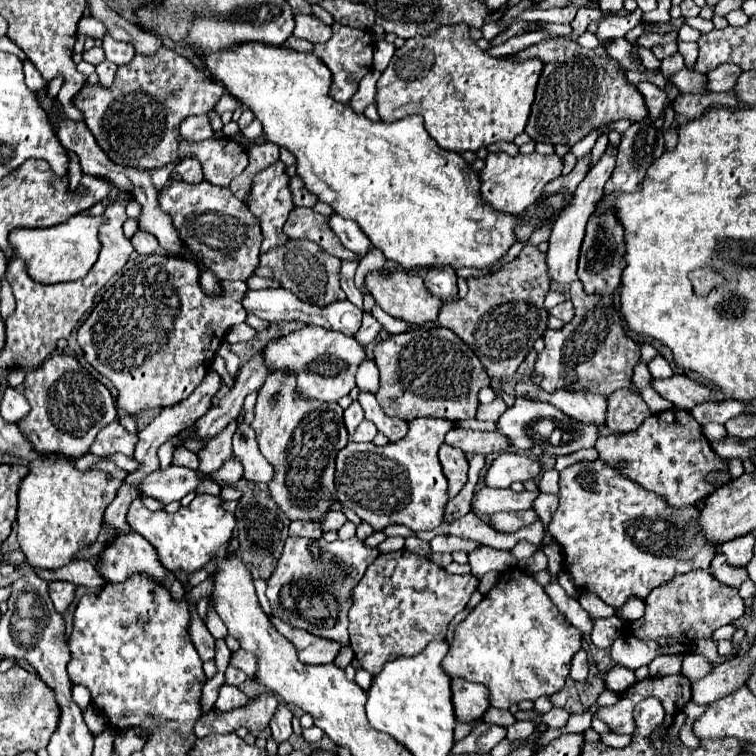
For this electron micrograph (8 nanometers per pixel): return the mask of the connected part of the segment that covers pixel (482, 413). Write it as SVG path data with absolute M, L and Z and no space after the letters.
M498 397L494 403L490 403L490 405L480 405L480 407L478 407L476 419L480 419L480 421L496 421L504 411L506 411L506 405L504 405L504 401Z

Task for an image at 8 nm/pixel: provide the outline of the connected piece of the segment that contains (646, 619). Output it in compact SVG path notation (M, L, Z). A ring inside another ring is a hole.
M694 571L690 575L680 575L674 583L652 591L646 599L646 615L628 625L630 633L640 639L658 639L658 637L680 637L684 635L690 643L698 639L708 639L714 629L734 623L746 611L744 599L738 595L738 589L724 587L708 571Z

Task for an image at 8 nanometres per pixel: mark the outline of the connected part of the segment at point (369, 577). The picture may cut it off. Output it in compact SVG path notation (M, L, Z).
M406 549L380 555L352 593L348 633L358 665L376 675L390 659L416 655L430 641L446 641L450 621L468 605L476 587L474 575L448 575Z

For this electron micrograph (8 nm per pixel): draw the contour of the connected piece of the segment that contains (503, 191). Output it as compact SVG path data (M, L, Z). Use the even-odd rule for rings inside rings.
M488 153L486 165L480 171L480 195L482 199L496 211L508 213L508 215L520 215L534 199L538 199L540 191L558 175L562 173L562 159L554 155L506 155L506 153Z

